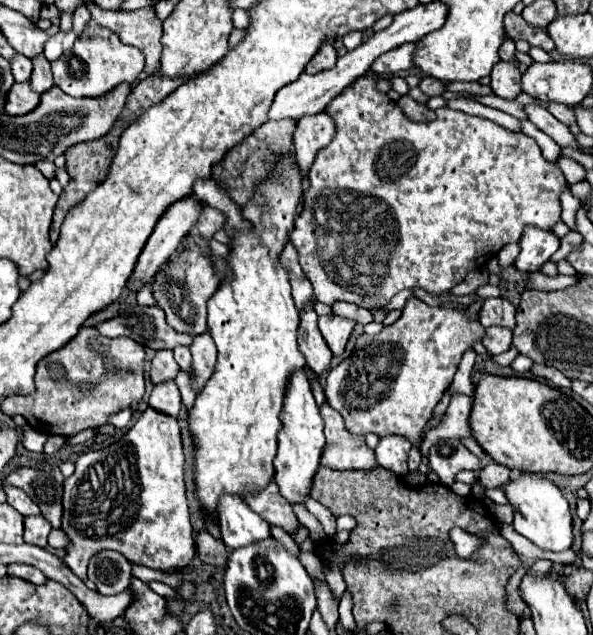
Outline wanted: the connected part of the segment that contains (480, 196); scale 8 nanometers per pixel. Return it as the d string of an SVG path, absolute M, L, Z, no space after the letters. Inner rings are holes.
M359 78L351 86L347 86L335 100L325 108L325 112L333 118L335 122L335 138L319 150L311 170L309 170L309 182L311 188L307 190L307 198L303 202L303 210L295 220L295 230L291 232L291 242L295 244L299 252L299 264L305 272L305 276L311 280L315 298L323 304L333 304L333 302L351 302L361 308L383 308L397 292L405 288L425 288L427 292L441 294L449 292L455 284L459 284L471 270L481 268L487 264L491 256L495 256L505 244L519 242L523 236L525 226L537 226L541 230L551 230L557 222L561 222L561 194L565 188L569 188L563 172L555 162L549 162L535 138L523 134L523 132L513 132L507 130L487 118L479 116L469 116L461 110L451 110L451 108L439 108L437 118L431 120L429 124L423 122L411 122L401 114L395 102L387 98L387 94L381 94L375 90L375 80L373 78Z

